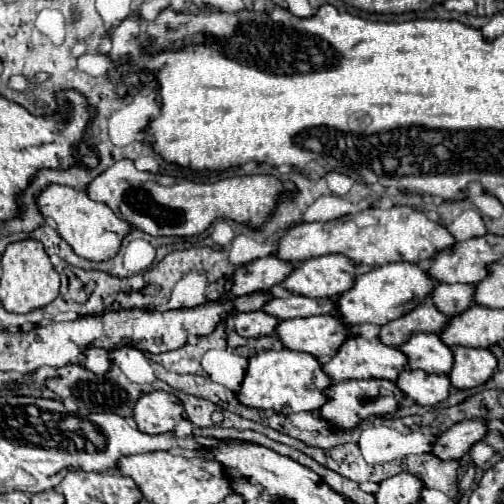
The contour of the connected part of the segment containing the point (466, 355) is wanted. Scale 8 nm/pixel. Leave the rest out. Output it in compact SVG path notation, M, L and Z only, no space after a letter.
M453 348L455 364L449 372L449 378L455 388L477 388L493 378L497 370L497 358L491 354L491 350L485 348Z

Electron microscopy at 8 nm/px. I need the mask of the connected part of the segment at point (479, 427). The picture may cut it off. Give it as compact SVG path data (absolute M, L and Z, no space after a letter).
M477 418L477 420L463 420L451 426L451 430L443 432L435 446L433 454L443 460L461 460L475 442L483 440L487 434L487 420Z

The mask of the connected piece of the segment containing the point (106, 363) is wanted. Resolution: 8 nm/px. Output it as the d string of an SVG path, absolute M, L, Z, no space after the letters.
M95 348L95 350L87 350L87 362L83 362L83 366L87 366L91 372L95 374L107 374L111 368L111 358L109 352L103 348Z

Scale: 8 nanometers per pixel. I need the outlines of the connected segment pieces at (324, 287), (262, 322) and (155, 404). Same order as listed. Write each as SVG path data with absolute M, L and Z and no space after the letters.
M327 254L305 260L281 284L285 290L309 298L341 296L353 288L357 266L343 254Z
M263 310L251 314L235 314L235 332L241 336L269 336L275 334L279 320Z
M161 390L151 392L135 404L133 420L137 422L137 428L145 434L173 432L183 420L183 404L173 394Z

